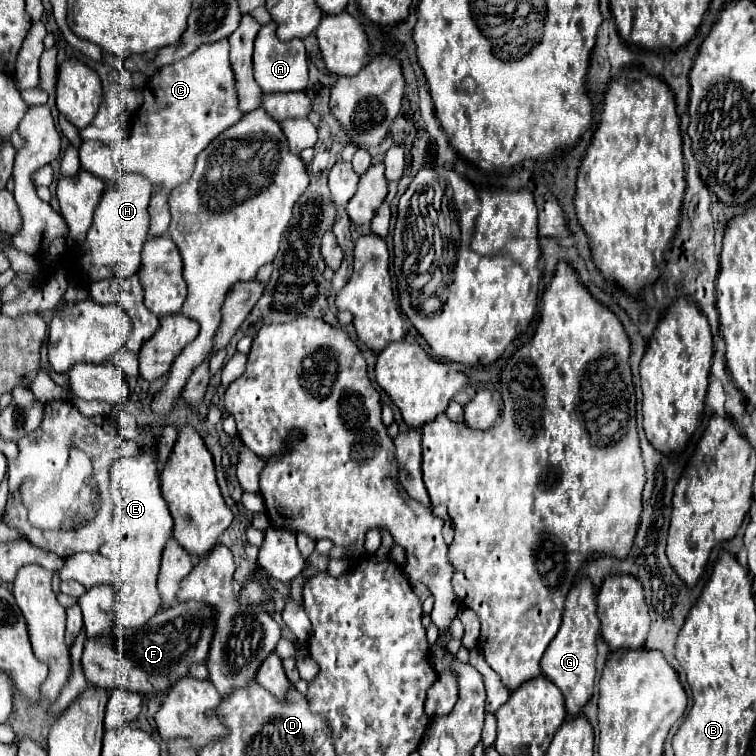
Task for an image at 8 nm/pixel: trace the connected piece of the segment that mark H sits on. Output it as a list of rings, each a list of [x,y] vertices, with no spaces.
[[[123,175],[121,185],[109,185],[95,207],[87,239],[81,245],[79,271],[87,275],[89,281],[99,281],[107,277],[131,277],[139,271],[141,249],[149,235],[149,201],[151,183],[145,177]]]

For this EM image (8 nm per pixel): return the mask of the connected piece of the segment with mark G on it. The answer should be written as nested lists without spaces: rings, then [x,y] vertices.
[[[581,579],[577,585],[573,585],[573,589],[567,595],[563,623],[541,659],[543,673],[561,689],[565,697],[565,709],[569,717],[577,717],[593,695],[595,673],[597,673],[595,669],[597,637],[599,637],[599,617],[595,607],[595,589],[589,579]]]

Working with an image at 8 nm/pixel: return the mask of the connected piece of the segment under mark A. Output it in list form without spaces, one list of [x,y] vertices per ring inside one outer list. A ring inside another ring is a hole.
[[[267,23],[259,29],[255,37],[255,53],[253,53],[253,67],[255,67],[255,81],[261,91],[275,91],[275,93],[289,93],[289,91],[303,91],[307,85],[307,53],[301,39],[291,41],[289,45],[279,41],[275,35],[275,25]]]

